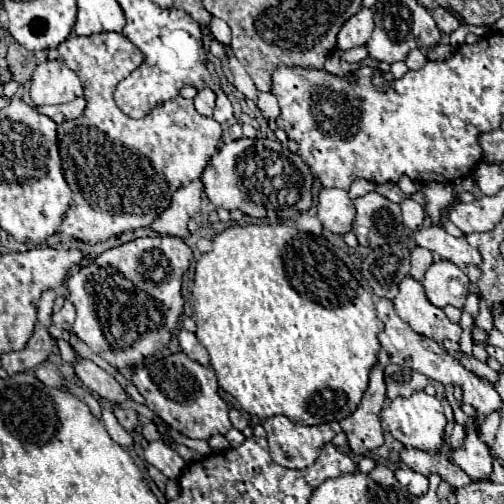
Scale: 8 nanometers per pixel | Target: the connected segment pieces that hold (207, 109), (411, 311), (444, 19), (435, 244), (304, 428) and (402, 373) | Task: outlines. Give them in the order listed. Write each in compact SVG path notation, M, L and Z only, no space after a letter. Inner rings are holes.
M202 89L198 91L198 95L194 97L194 105L196 105L196 111L204 117L212 117L212 111L214 111L214 101L216 101L216 93L212 89Z
M410 275L400 283L398 295L394 297L394 309L400 319L404 319L416 333L424 337L430 337L434 341L460 341L462 327L448 321L444 311L424 297L422 283Z
M436 7L436 9L432 11L432 17L434 17L438 29L440 29L442 33L446 33L446 35L450 35L452 31L456 31L456 29L460 27L458 19L454 19L454 17L452 17L446 9L442 9L442 7Z
M442 227L418 229L416 243L418 243L418 247L438 253L442 259L452 261L458 267L464 267L468 263L480 265L480 253L474 247L470 247L466 243L466 239L456 239L450 233L446 233Z
M274 415L274 417L268 417L262 421L262 427L266 429L266 439L270 443L270 455L272 455L272 461L276 461L278 465L282 467L288 467L288 469L306 469L308 465L312 465L322 447L326 443L330 443L334 439L336 433L340 433L340 425L338 421L330 421L330 423L322 423L322 425L314 425L314 427L308 427L308 425L296 425L292 423L288 417L284 415Z
M386 365L384 367L384 379L386 379L386 397L408 397L414 391L422 391L428 385L428 379L404 365Z

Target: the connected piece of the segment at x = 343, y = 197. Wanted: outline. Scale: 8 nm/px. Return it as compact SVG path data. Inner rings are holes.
M322 187L318 195L318 219L322 221L324 229L344 235L350 231L354 215L356 211L344 189Z

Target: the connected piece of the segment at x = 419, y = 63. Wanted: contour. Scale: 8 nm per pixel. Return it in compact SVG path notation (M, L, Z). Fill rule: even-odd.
M412 49L412 51L408 53L408 57L406 57L408 69L420 69L420 67L424 67L426 61L428 61L428 59L426 59L426 55L424 55L420 49Z

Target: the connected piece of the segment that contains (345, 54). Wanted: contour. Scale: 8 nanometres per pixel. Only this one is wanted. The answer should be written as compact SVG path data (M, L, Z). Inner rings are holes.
M354 47L354 49L348 49L348 51L338 51L340 57L348 63L360 63L368 57L368 49L366 47Z

